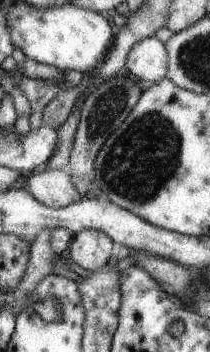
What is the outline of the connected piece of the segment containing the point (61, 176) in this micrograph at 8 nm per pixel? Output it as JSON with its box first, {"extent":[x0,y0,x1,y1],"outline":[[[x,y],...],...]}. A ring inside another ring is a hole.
{"extent":[24,167,83,208],"outline":[[[45,167],[26,174],[24,188],[37,202],[49,208],[67,208],[83,200],[68,169],[47,170]]]}

